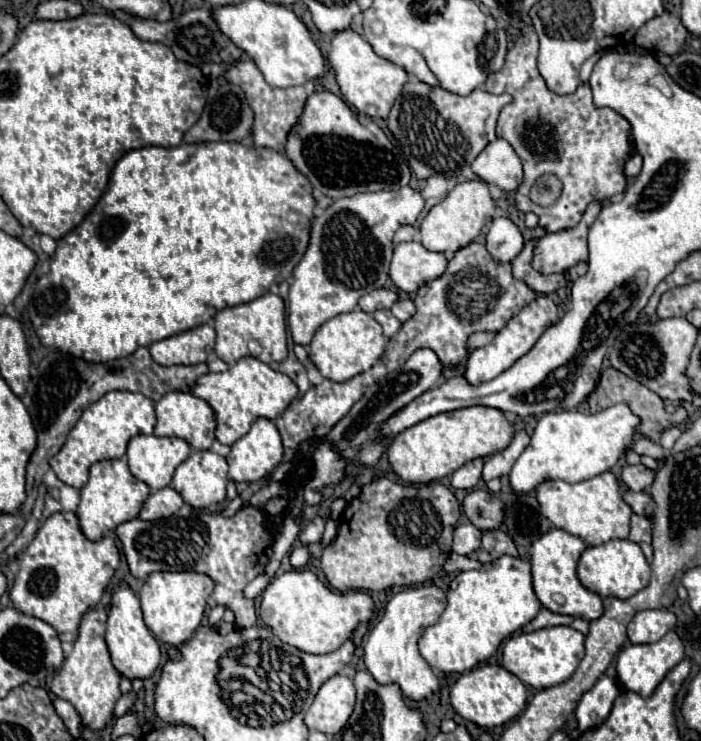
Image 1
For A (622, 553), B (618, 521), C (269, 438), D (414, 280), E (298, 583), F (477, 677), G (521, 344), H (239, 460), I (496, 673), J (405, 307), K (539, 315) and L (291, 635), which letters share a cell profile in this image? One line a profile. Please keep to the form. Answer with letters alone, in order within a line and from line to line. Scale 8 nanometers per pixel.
A
B
C H
D
E L
F I
G K
J

